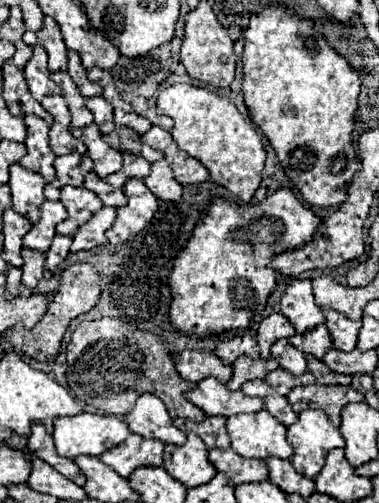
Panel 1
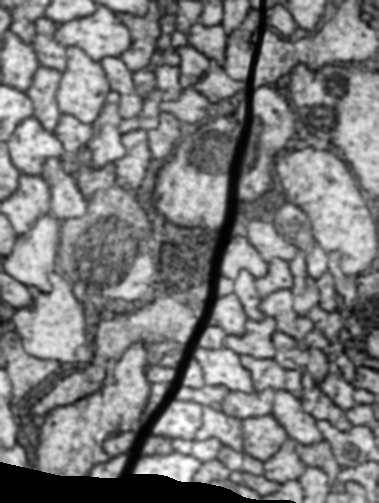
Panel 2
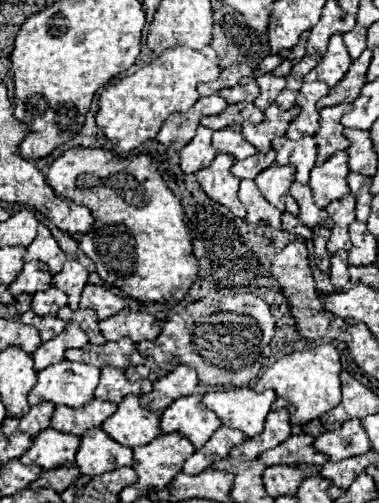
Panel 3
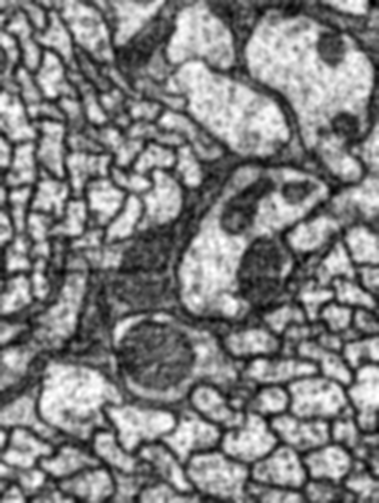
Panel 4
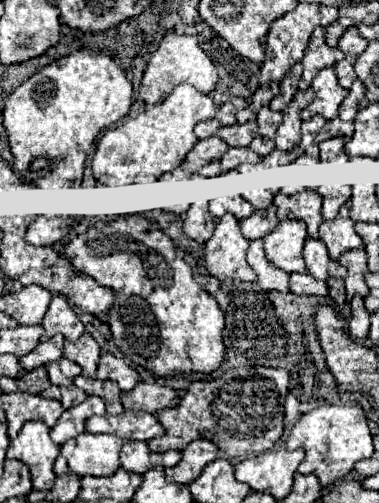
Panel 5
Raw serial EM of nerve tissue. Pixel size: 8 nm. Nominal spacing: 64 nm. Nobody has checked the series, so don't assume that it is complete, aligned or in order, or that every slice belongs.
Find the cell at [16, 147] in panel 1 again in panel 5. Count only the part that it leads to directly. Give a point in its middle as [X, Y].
[365, 209]

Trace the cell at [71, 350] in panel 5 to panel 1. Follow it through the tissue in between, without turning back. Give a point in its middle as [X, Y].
[274, 328]

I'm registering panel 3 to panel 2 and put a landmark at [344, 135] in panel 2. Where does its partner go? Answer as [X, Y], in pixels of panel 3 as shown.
[82, 90]

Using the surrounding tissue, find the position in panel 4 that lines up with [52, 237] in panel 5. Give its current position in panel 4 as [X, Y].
[336, 178]

